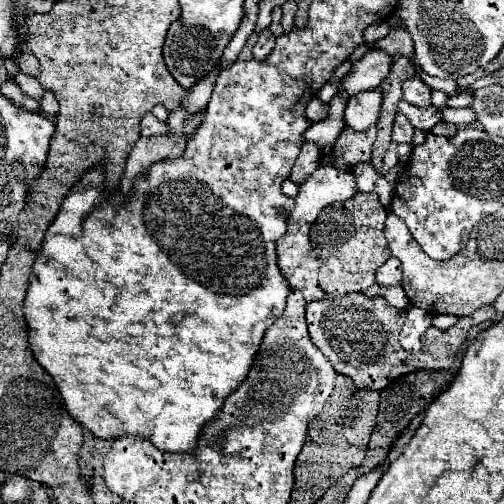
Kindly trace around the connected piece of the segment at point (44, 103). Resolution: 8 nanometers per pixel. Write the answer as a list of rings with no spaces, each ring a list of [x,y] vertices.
[[[50,91],[44,92],[40,104],[41,109],[47,114],[55,116],[56,113],[58,112],[59,109],[58,101],[56,100],[54,94]]]

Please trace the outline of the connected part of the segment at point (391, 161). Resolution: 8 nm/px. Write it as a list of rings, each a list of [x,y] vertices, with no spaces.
[[[392,141],[390,143],[390,147],[386,149],[386,153],[384,153],[384,159],[382,159],[382,175],[388,175],[390,173],[390,169],[394,167],[398,163],[398,153],[396,153],[396,143]]]

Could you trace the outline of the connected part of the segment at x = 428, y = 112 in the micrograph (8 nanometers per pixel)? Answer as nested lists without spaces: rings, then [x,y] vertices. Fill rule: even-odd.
[[[400,101],[398,103],[398,111],[404,113],[412,127],[414,129],[422,129],[422,131],[430,131],[436,123],[442,121],[442,111],[436,109],[434,105],[428,105],[428,107],[416,107],[416,105],[410,105],[408,101]]]

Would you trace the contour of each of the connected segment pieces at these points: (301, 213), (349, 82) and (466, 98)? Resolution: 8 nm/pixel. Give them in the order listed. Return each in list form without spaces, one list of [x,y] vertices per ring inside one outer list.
[[[320,165],[302,185],[300,185],[300,191],[296,195],[296,205],[294,209],[290,211],[288,215],[288,231],[286,235],[282,235],[278,241],[276,241],[276,257],[278,257],[278,267],[280,267],[280,273],[284,275],[284,279],[288,281],[290,287],[296,287],[304,293],[304,299],[310,303],[310,301],[320,301],[324,299],[324,292],[322,291],[318,282],[318,271],[320,267],[320,261],[318,257],[312,253],[312,245],[310,245],[310,227],[312,223],[316,221],[318,213],[326,207],[326,205],[332,205],[336,201],[346,201],[350,199],[354,193],[356,193],[356,179],[352,175],[352,171],[340,171],[336,167],[326,167],[326,165]]]
[[[370,49],[362,59],[354,61],[352,69],[344,77],[344,87],[348,95],[356,95],[358,91],[376,89],[390,73],[392,57],[382,49]]]
[[[464,91],[464,93],[448,97],[448,107],[468,107],[472,101],[474,101],[474,93],[472,91]]]

